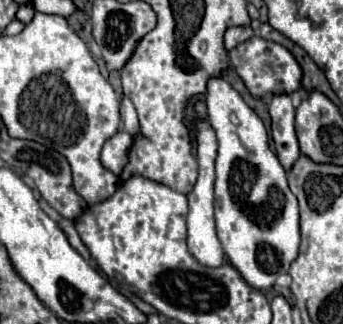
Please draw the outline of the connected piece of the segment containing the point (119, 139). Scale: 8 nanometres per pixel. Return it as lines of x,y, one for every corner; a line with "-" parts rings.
120,129
114,137
110,137
104,145
102,151
102,165
110,169
112,173
122,173
126,161
128,161
128,151
132,145
132,135
124,129

